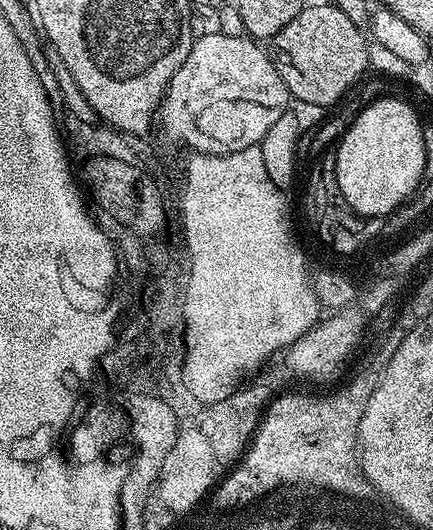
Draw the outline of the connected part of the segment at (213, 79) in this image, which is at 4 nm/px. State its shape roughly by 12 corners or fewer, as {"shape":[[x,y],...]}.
{"shape":[[193,43],[158,124],[192,150],[259,144],[290,108],[271,55]]}

